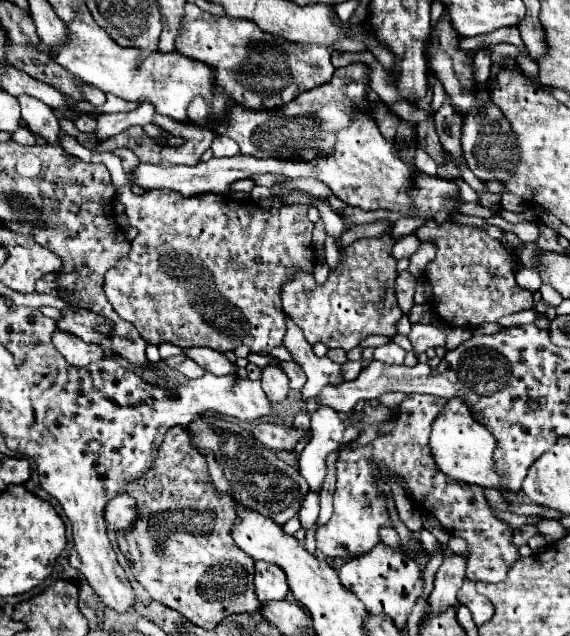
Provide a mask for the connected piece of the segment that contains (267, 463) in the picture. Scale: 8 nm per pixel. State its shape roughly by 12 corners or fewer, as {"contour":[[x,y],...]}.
{"contour":[[201,417],[195,447],[217,455],[235,497],[285,523],[311,491],[247,425]]}

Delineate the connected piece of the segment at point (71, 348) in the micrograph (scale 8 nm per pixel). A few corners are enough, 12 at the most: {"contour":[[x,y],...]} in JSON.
{"contour":[[65,331],[53,333],[53,345],[69,365],[103,359],[97,343]]}

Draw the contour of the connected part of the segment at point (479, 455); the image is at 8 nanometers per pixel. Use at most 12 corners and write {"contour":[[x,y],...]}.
{"contour":[[461,399],[433,421],[429,447],[449,477],[499,489],[495,437]]}

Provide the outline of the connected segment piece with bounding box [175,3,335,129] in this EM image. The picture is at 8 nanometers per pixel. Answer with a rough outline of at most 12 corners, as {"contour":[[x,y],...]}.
{"contour":[[185,3],[175,51],[215,71],[211,129],[227,105],[281,109],[333,75],[299,45]]}

